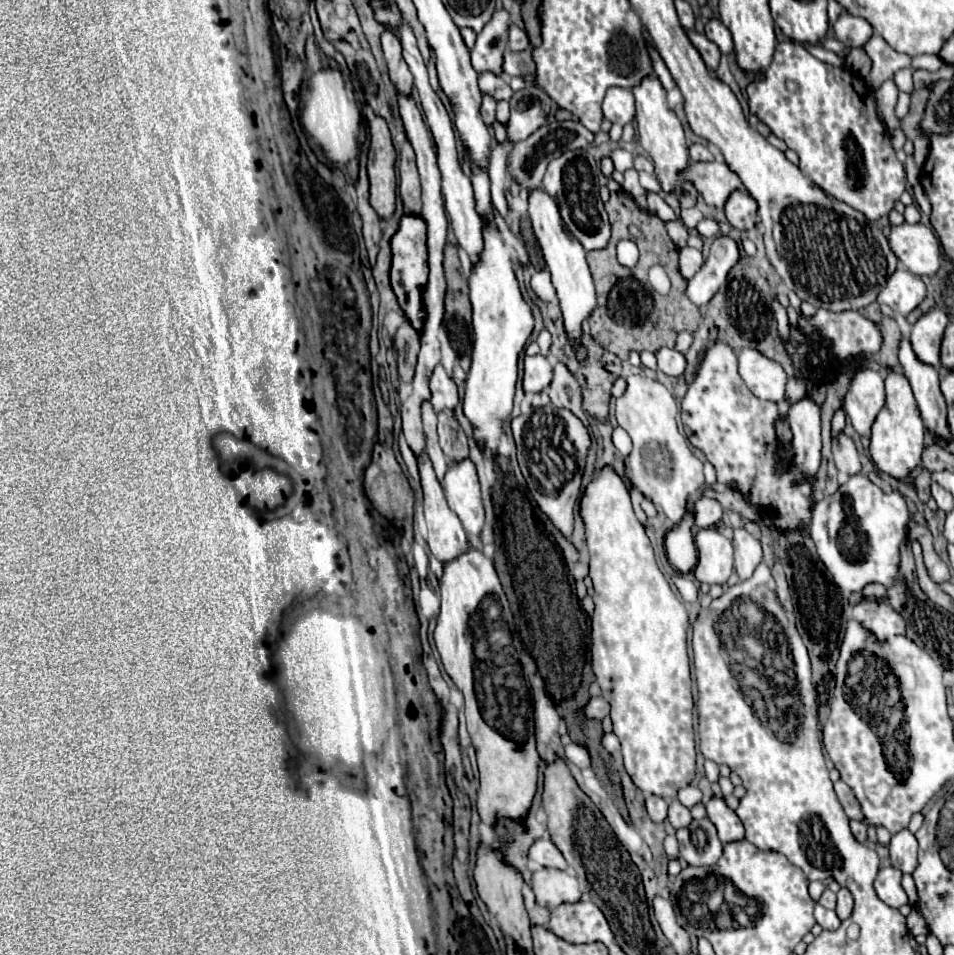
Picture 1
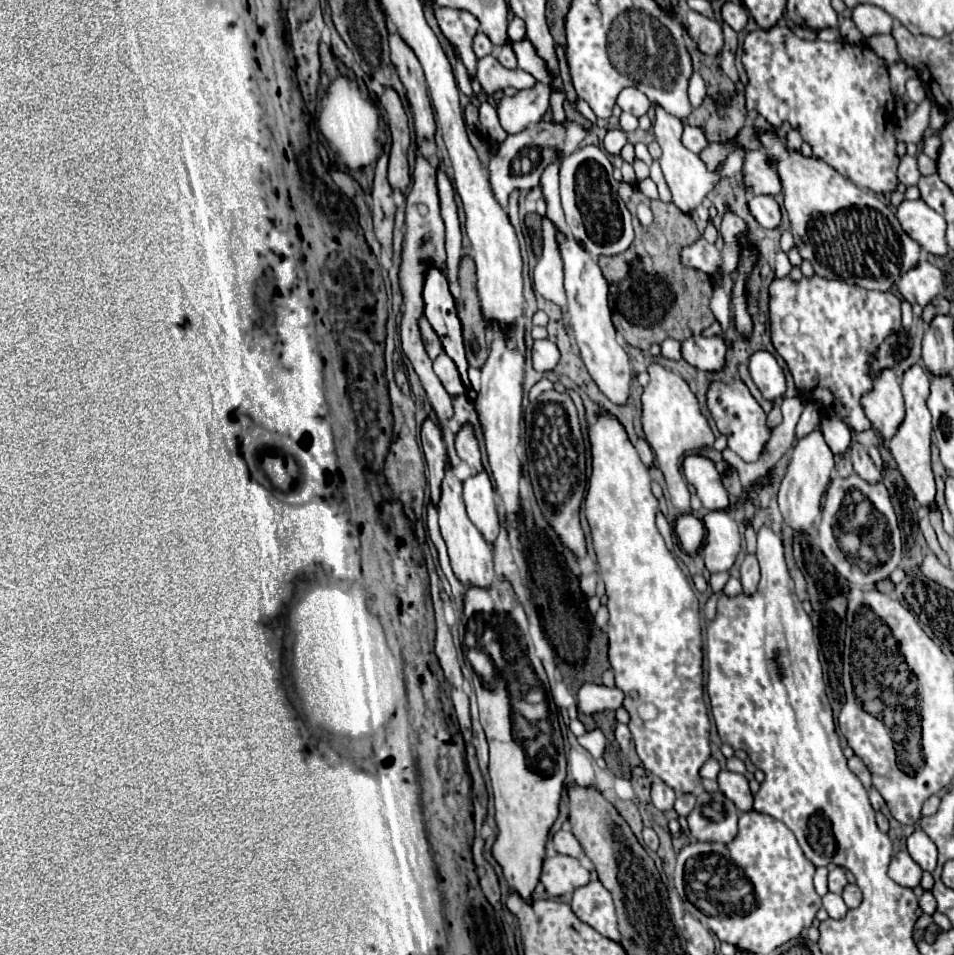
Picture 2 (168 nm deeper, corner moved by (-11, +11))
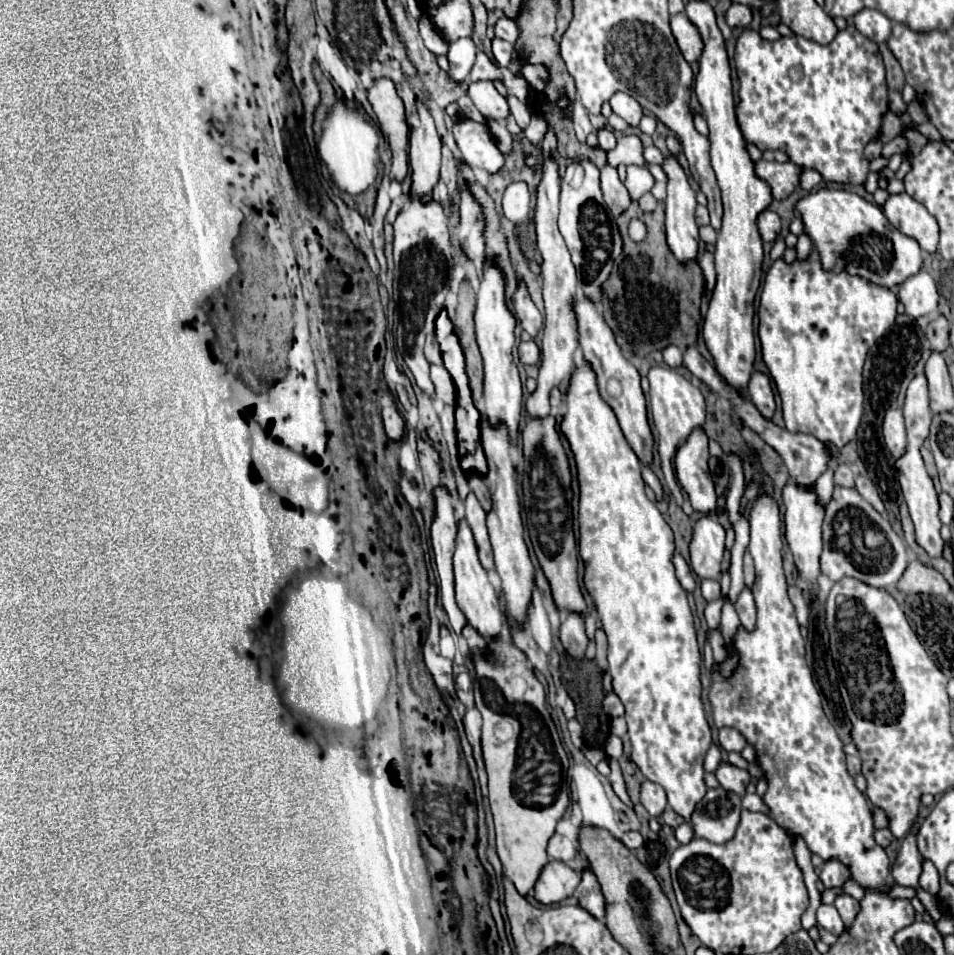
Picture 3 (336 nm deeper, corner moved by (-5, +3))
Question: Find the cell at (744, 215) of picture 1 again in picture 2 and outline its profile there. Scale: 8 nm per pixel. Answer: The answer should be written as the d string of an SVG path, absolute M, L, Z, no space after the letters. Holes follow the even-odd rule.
M756 195L756 197L752 197L750 203L748 203L748 209L756 217L756 221L762 227L766 227L766 229L776 229L780 225L780 221L782 221L780 205L770 195Z

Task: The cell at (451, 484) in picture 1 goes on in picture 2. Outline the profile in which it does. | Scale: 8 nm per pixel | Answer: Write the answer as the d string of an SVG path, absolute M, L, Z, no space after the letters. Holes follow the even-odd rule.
M478 473L464 481L464 501L470 521L488 543L494 543L500 531L500 519L496 515L496 493L486 473Z

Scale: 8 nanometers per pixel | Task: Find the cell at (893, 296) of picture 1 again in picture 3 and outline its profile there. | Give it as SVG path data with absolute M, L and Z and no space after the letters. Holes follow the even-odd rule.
M920 271L900 285L898 299L904 303L906 313L912 317L934 315L938 307L938 289L930 273Z

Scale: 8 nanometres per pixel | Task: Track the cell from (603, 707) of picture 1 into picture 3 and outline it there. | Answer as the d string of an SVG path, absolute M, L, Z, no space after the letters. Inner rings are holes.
M608 693L606 699L604 699L604 711L610 715L610 717L618 717L618 715L624 715L624 705L620 701L620 697L616 693Z

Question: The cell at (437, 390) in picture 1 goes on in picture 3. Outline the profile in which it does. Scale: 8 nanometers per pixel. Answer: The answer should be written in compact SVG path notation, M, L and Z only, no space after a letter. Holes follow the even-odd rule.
M430 365L430 375L436 387L436 397L444 401L446 405L454 405L454 383L450 379L450 373L442 365Z

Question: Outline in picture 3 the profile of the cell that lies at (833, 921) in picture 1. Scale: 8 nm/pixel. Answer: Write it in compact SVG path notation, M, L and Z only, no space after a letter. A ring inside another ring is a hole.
M822 903L816 911L816 917L818 917L818 925L822 925L826 931L830 931L834 935L840 935L844 931L844 923L842 923L834 905Z

